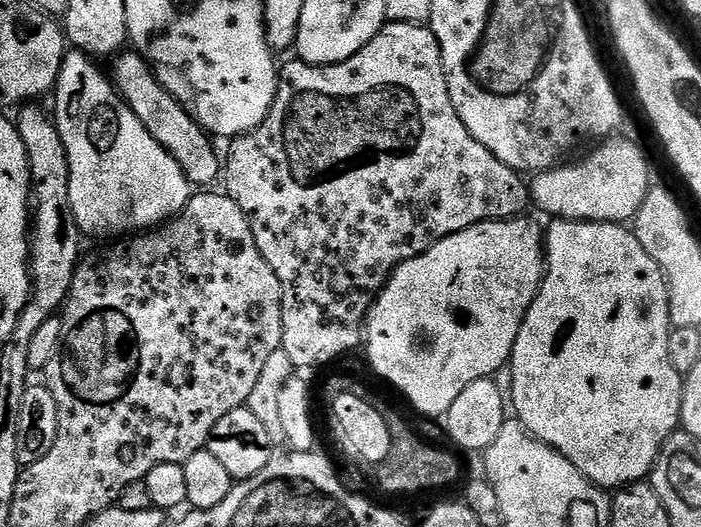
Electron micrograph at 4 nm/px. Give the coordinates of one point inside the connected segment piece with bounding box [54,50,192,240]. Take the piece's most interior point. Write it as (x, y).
(122, 181)

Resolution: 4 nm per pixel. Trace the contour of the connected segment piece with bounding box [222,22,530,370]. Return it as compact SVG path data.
M388 22L372 41L346 62L318 65L292 58L285 68L283 65L279 69L278 75L280 85L268 117L255 132L248 132L231 141L232 149L228 156L226 152L226 163L222 168L222 184L225 184L223 187L226 195L238 202L238 206L242 206L242 214L246 214L250 230L254 230L254 242L258 250L262 250L262 258L266 258L266 262L270 262L270 270L278 274L278 282L282 286L282 351L286 358L290 358L293 369L324 368L334 363L339 356L354 351L359 344L361 347L372 301L384 289L388 277L397 266L428 252L442 238L458 234L483 220L514 220L523 217L527 213L524 211L528 204L530 208L530 188L521 173L494 158L494 154L490 154L490 150L486 150L482 142L472 137L470 130L466 130L462 118L458 118L458 110L454 110L446 82L442 50L431 27Z

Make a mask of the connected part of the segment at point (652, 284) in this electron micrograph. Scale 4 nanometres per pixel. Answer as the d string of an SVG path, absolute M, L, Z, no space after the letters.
M559 218L551 221L552 225L546 228L546 267L544 270L544 280L540 283L538 294L534 298L534 302L530 306L530 310L526 314L526 318L520 327L518 338L512 347L512 355L510 357L510 369L512 368L512 392L510 388L510 404L516 407L514 412L515 419L519 420L536 439L544 444L550 445L554 450L558 450L563 454L572 465L591 480L593 484L601 489L619 490L627 485L635 484L643 481L645 477L651 473L656 467L656 461L659 460L661 451L665 444L669 443L670 436L668 432L677 431L680 428L680 403L682 402L682 386L684 385L682 374L678 370L674 370L674 362L670 362L670 334L672 333L672 319L670 318L670 310L668 309L668 283L662 274L662 270L658 266L658 262L654 262L654 258L650 258L650 254L646 254L646 246L642 246L642 242L638 242L635 231L631 227L624 224L599 224L598 222L590 222L589 220L562 220Z

